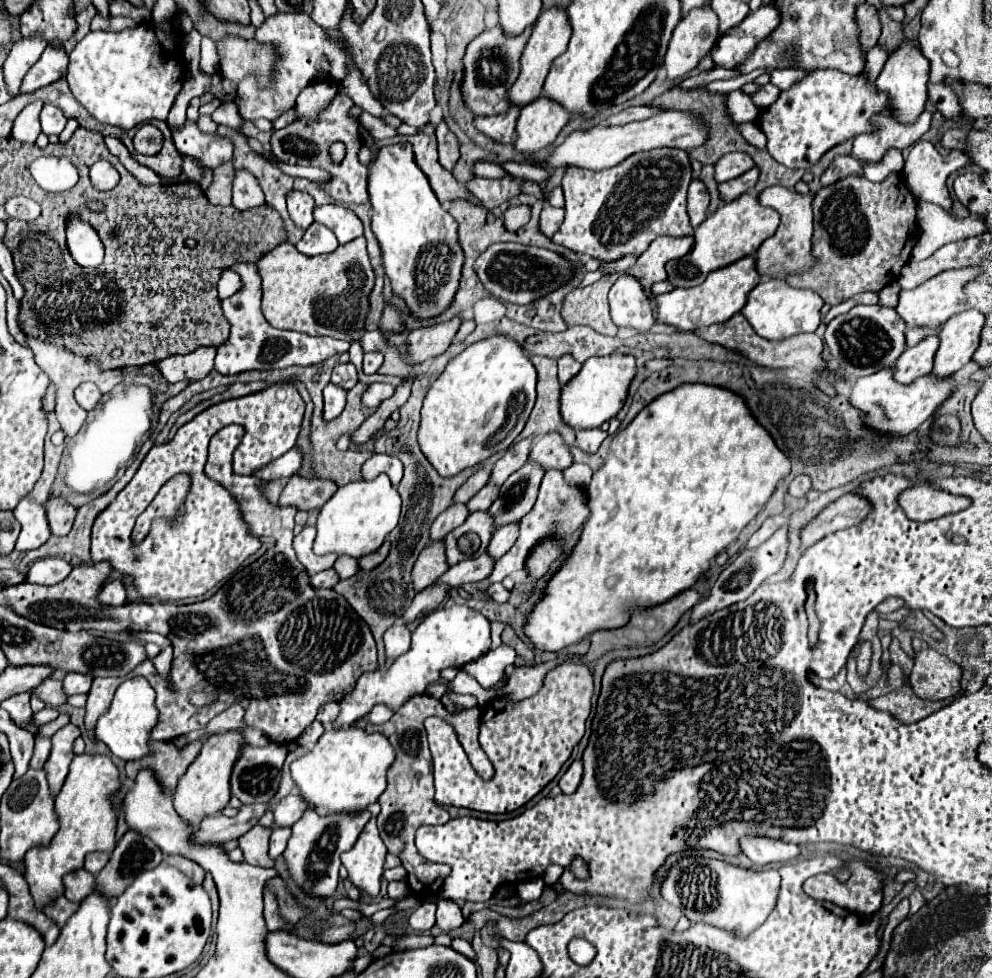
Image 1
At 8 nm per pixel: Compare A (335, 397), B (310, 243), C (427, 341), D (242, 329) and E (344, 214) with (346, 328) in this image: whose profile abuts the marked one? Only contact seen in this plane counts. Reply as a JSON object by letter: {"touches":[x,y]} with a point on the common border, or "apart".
{"A":"apart","B":{"touches":[316,254]},"C":"apart","D":{"touches":[291,328]},"E":{"touches":[350,240]}}

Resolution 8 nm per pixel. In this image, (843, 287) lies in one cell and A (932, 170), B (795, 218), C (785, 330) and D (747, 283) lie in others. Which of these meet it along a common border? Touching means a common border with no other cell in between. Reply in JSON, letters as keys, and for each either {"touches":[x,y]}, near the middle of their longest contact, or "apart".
{"A":{"touches":[907,187]},"B":{"touches":[811,244]},"C":{"touches":[807,288]},"D":"apart"}

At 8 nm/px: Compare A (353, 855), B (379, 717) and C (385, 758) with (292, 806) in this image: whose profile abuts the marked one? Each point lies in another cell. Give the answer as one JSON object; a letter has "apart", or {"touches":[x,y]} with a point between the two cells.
{"A":"apart","B":"apart","C":{"touches":[301,797]}}

